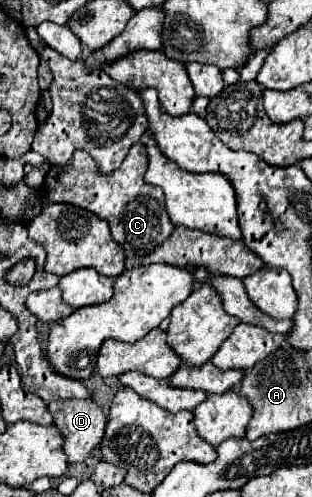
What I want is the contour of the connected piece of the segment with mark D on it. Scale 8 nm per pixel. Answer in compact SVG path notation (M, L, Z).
M55 401L49 405L55 425L65 435L65 453L69 463L85 461L99 441L107 419L95 401Z

